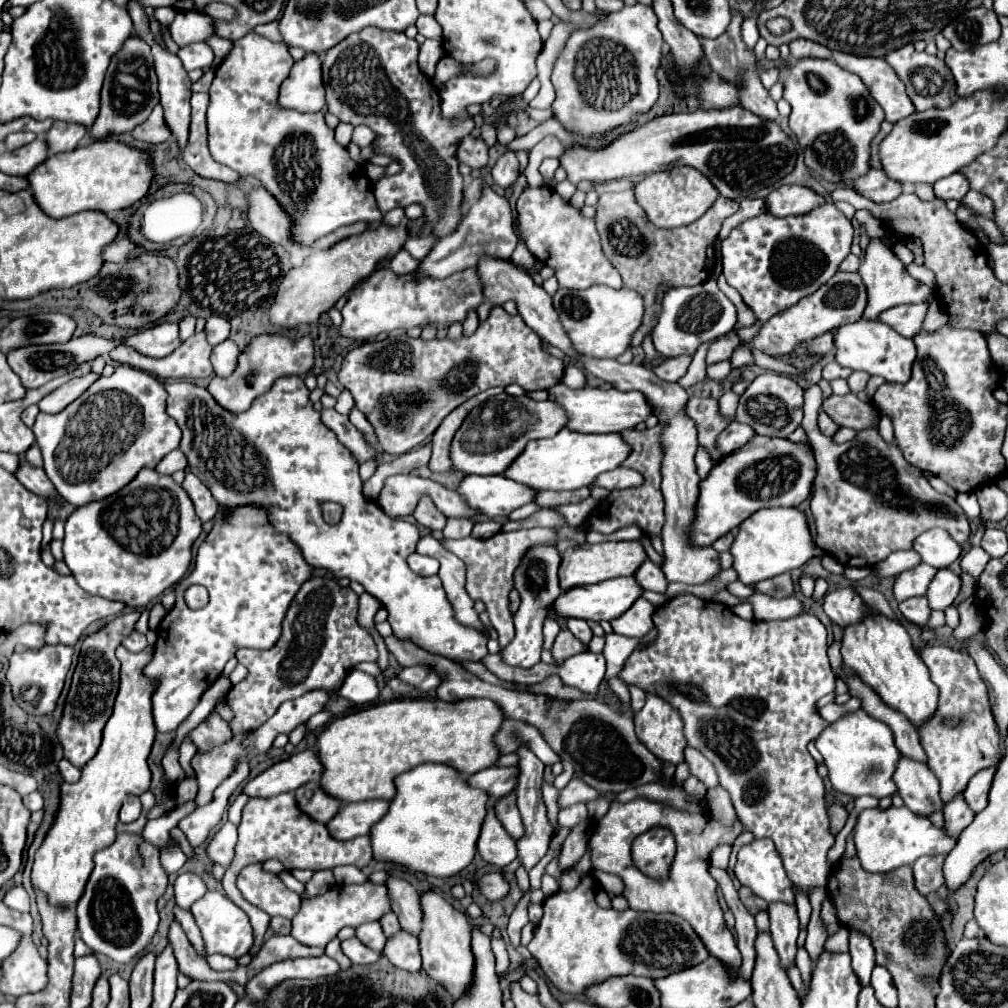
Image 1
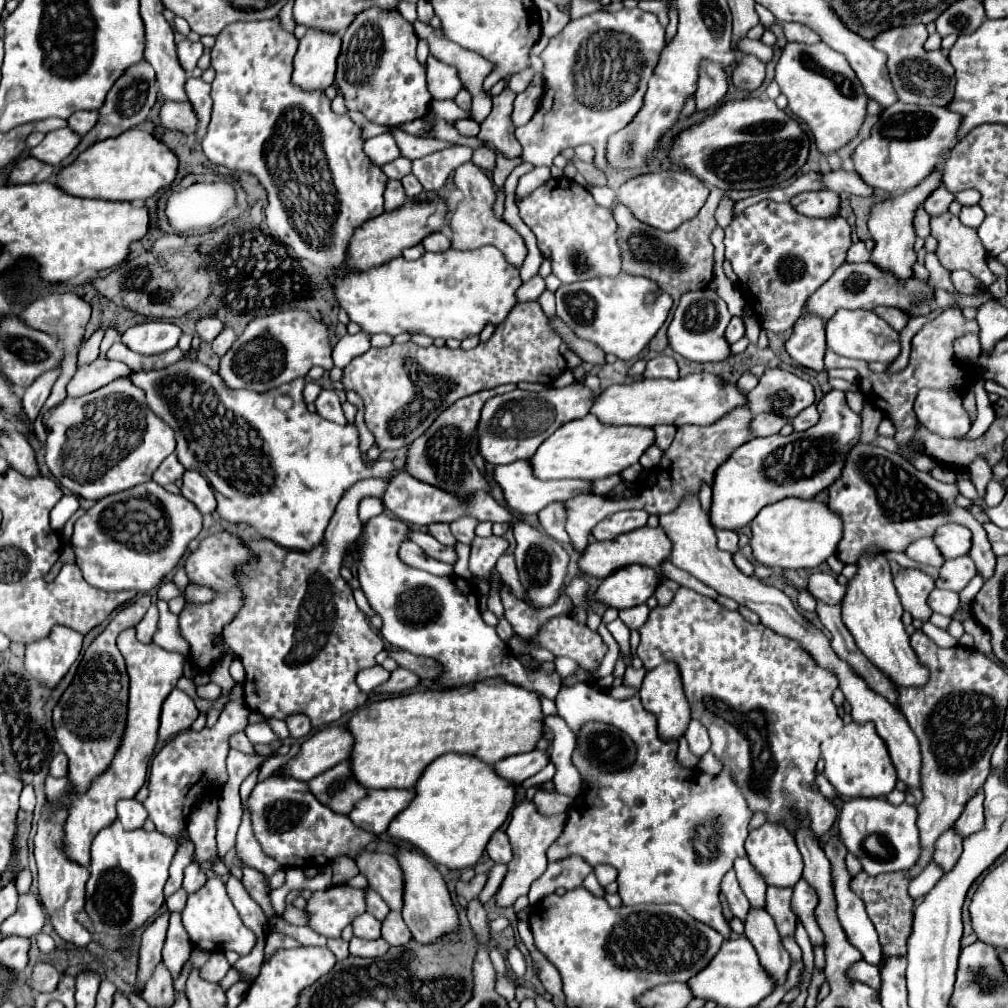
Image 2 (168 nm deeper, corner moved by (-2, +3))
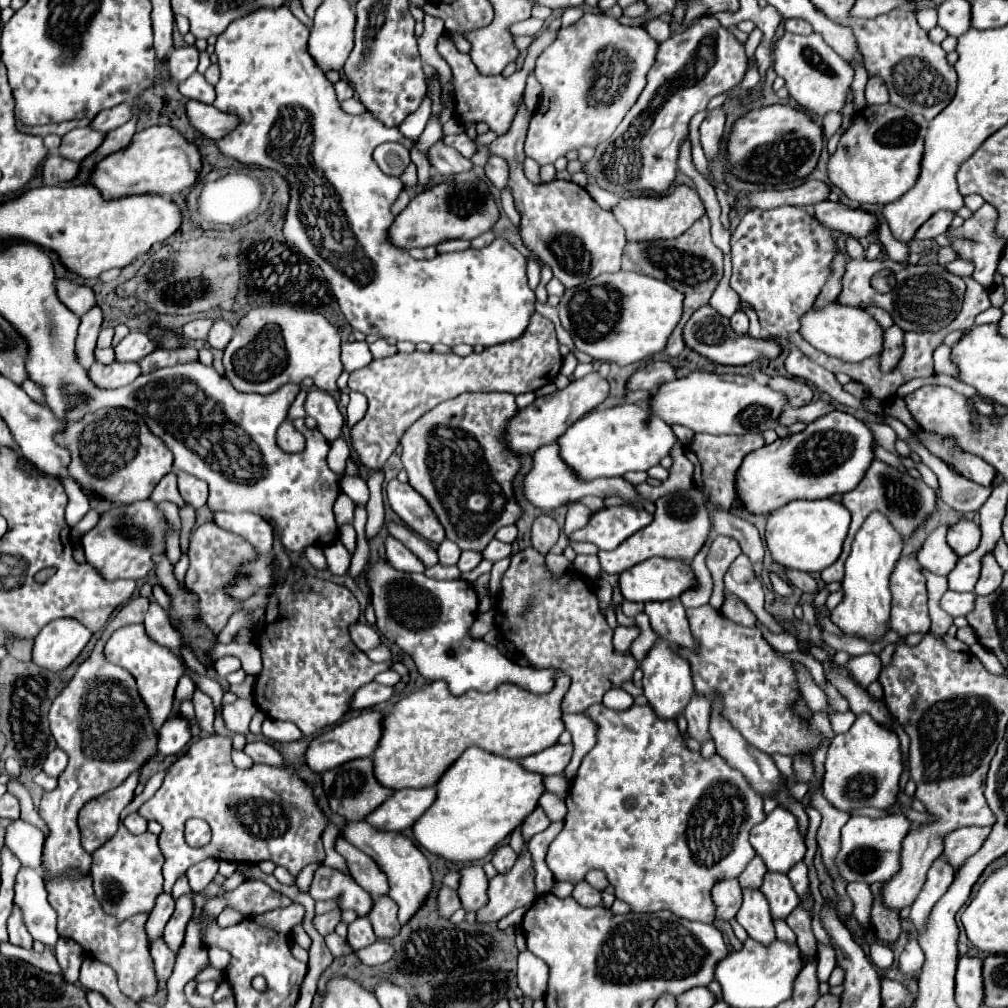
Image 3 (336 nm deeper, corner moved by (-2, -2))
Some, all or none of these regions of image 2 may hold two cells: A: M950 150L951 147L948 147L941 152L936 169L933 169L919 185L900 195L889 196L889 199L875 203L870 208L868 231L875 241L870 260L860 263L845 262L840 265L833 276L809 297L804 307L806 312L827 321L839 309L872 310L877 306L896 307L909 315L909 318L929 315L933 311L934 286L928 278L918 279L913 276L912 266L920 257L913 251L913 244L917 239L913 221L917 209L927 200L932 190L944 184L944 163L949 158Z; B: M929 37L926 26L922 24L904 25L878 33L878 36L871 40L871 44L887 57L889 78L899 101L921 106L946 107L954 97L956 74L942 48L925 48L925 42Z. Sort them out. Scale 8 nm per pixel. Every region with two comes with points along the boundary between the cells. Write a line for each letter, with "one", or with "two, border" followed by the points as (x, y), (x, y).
A: two, border (869, 260), (882, 269), (887, 269), (899, 278), (903, 279), (912, 276)
B: one

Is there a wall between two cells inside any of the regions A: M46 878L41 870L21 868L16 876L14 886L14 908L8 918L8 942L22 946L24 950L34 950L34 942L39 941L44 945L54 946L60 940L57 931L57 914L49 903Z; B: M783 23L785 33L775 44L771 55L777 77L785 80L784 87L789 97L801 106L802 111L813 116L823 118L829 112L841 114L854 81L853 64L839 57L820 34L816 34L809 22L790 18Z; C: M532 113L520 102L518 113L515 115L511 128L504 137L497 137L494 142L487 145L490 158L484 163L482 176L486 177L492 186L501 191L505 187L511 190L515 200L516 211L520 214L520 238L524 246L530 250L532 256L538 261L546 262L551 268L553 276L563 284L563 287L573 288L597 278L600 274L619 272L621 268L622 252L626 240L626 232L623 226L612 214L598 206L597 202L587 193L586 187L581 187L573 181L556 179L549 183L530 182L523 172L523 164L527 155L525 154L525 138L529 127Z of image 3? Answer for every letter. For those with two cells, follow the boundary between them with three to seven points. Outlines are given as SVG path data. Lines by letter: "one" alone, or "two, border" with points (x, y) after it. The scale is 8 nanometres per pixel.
A: two, border (14, 905), (19, 910), (23, 925), (36, 940)
B: two, border (785, 31), (804, 35), (813, 32)
C: two, border (490, 155), (499, 156), (506, 162), (508, 168), (506, 186)

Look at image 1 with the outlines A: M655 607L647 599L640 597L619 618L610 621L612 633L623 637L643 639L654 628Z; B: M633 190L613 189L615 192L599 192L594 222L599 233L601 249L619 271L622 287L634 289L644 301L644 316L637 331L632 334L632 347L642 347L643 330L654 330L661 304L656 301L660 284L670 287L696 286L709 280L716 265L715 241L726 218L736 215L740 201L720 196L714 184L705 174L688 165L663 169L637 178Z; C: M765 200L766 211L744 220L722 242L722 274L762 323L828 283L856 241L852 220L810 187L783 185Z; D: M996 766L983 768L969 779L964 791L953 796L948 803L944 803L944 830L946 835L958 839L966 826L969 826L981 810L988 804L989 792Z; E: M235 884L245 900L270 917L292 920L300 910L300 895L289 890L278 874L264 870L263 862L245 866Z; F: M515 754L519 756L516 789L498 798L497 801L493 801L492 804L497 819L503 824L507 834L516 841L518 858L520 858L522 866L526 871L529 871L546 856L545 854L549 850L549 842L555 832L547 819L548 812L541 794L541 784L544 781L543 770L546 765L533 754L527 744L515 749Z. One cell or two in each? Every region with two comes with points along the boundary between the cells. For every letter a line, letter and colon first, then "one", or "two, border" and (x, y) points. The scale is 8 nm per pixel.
A: one
B: two, border (634, 189), (634, 198), (644, 214), (653, 224), (663, 228), (691, 223), (719, 195)
C: two, border (827, 198), (811, 210), (800, 215), (778, 216), (766, 211)
D: two, border (964, 791), (964, 800), (975, 815)
E: one
F: two, border (515, 790), (516, 808), (520, 813), (524, 826), (522, 836), (516, 841)

